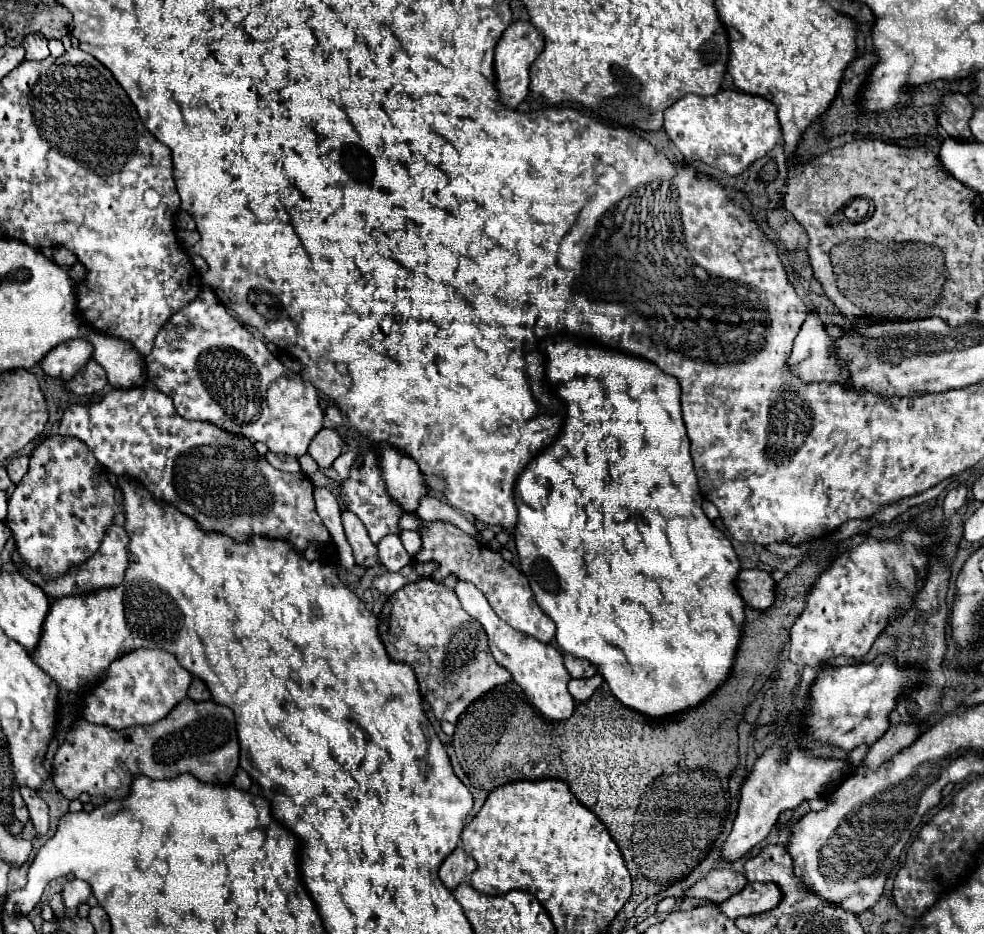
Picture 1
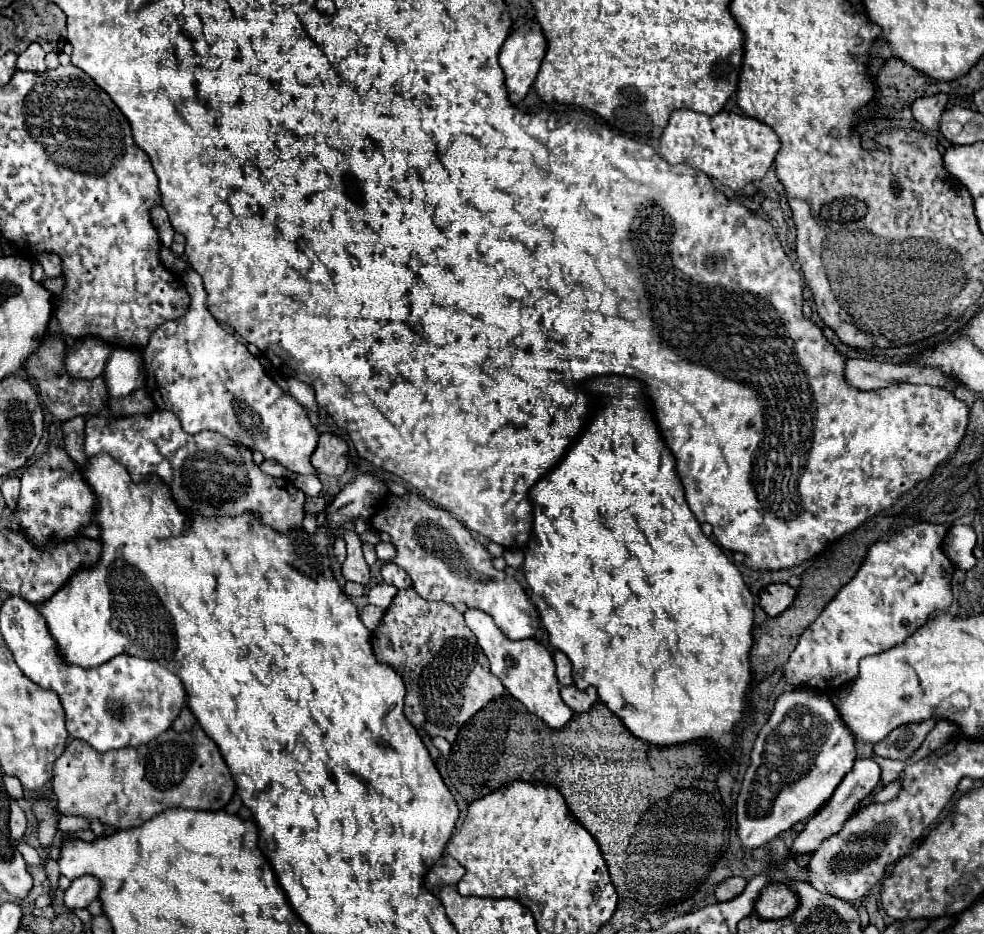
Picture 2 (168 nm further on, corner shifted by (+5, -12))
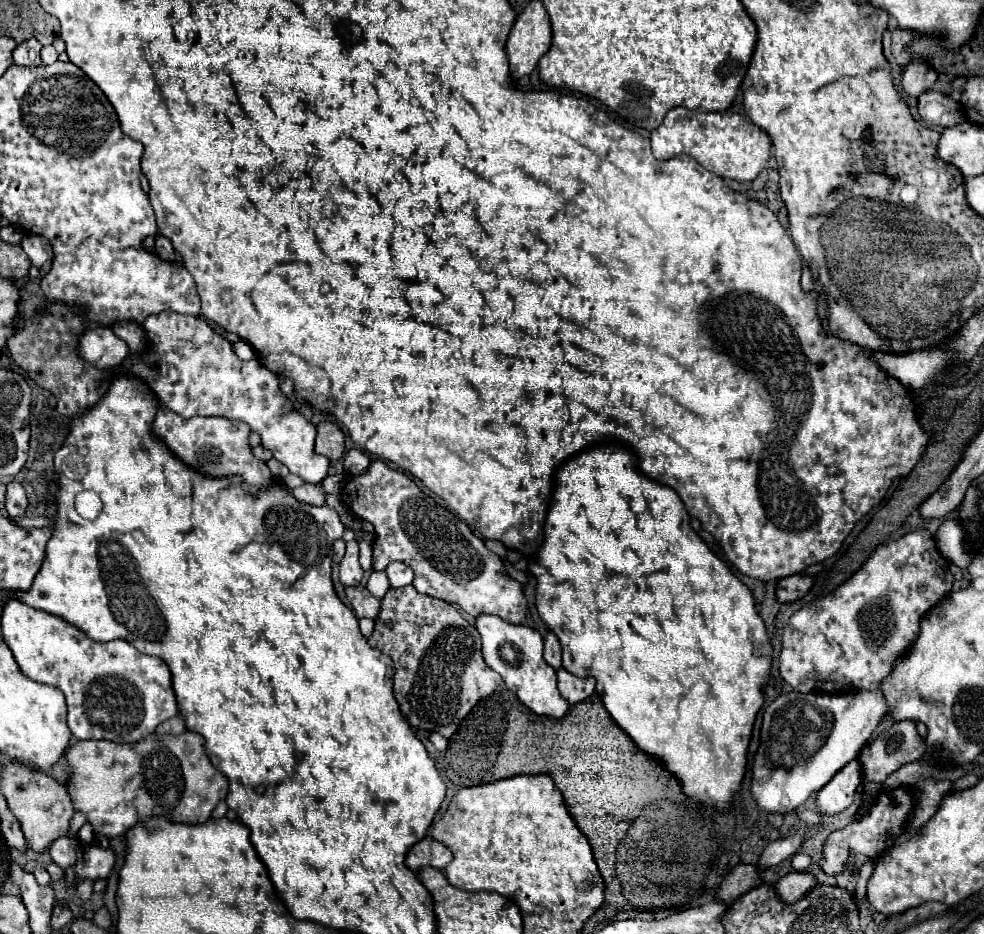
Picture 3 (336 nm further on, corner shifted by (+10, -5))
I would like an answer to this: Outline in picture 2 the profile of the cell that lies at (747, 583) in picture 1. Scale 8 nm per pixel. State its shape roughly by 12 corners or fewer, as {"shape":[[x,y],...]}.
{"shape":[[771,583],[759,591],[759,607],[775,617],[795,597],[785,583]]}

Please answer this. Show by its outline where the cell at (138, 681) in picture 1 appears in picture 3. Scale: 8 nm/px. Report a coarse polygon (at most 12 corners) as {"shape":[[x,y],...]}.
{"shape":[[6,602],[30,680],[80,740],[140,742],[178,714],[168,666]]}

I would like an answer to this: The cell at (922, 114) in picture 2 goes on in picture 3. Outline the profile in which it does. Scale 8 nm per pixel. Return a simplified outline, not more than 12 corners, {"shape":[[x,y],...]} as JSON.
{"shape":[[912,60],[902,76],[906,94],[918,98],[938,74],[922,60]]}

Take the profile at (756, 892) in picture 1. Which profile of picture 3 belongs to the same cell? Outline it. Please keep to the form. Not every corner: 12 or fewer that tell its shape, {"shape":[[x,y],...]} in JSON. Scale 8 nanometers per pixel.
{"shape":[[790,872],[776,882],[786,904],[800,900],[816,886],[810,872]]}

